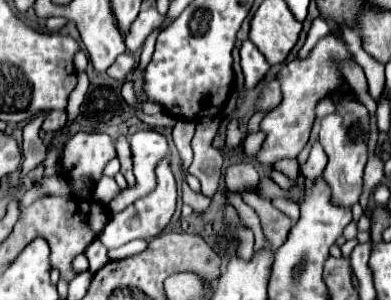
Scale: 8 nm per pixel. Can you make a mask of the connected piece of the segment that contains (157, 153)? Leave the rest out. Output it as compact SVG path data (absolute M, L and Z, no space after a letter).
M143 129L131 137L131 153L133 153L133 165L135 165L135 179L137 183L133 187L123 189L113 201L109 201L109 209L113 213L123 211L127 205L135 203L137 199L149 195L155 187L155 175L157 163L169 155L169 143L167 137L153 129Z

